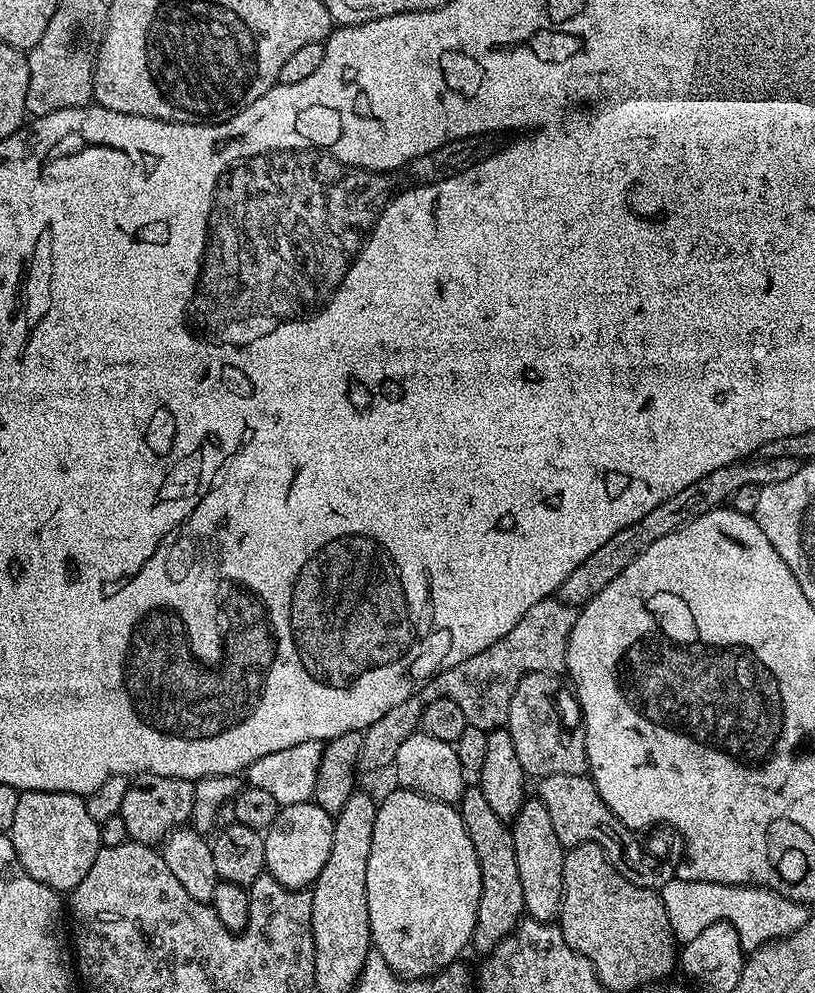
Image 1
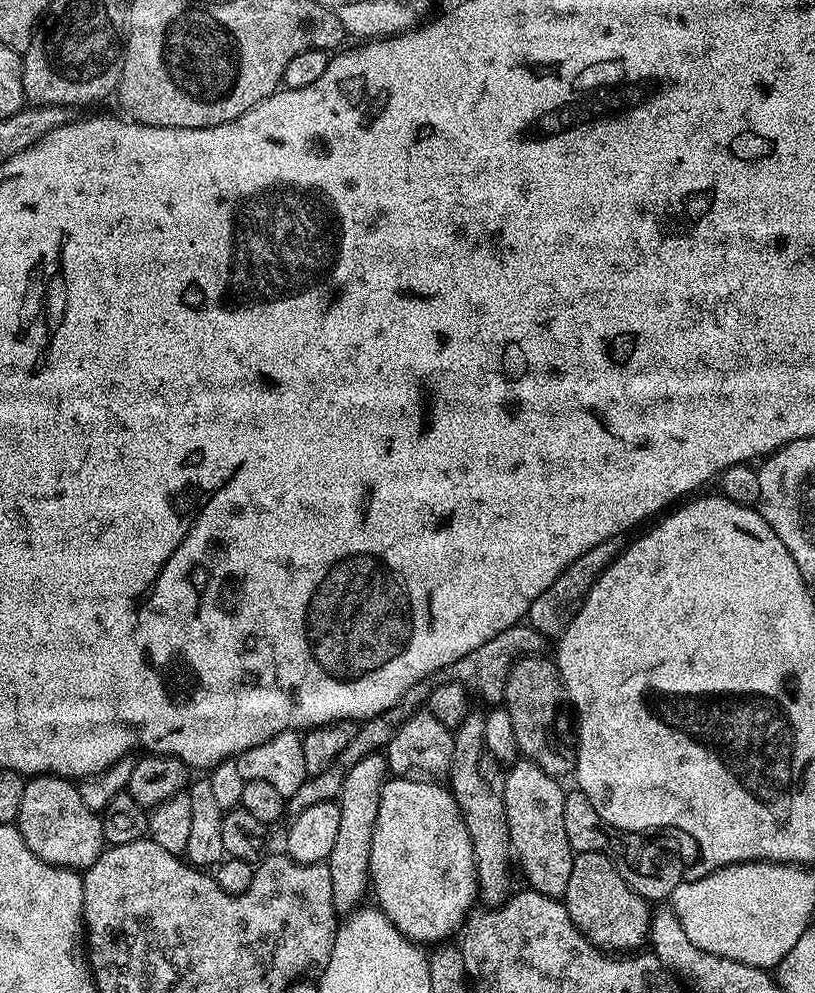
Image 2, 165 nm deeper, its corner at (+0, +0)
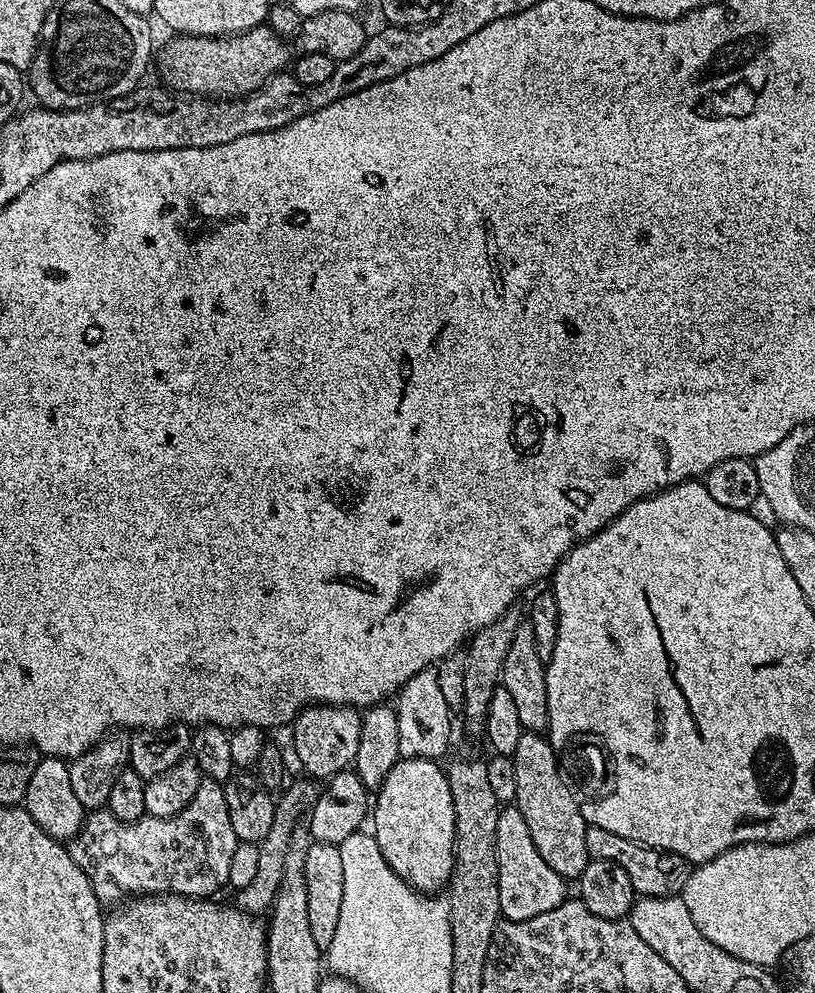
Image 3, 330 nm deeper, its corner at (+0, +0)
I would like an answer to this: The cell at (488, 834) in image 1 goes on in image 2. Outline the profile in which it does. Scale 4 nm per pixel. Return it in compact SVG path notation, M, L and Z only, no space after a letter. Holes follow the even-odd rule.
M469 710L466 718L454 729L452 741L454 742L454 754L450 754L450 766L446 777L447 787L452 793L454 802L458 802L458 810L462 814L462 822L466 822L466 834L470 834L470 846L472 847L472 860L476 864L476 887L478 900L481 905L495 906L504 903L513 891L514 885L508 878L508 862L512 862L514 853L510 842L510 826L506 822L506 806L501 793L495 792L486 784L478 772L478 762L484 754L484 739L486 738L486 722L483 711Z

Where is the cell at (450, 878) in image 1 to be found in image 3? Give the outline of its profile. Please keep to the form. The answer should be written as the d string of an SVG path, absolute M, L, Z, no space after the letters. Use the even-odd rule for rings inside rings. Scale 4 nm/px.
M402 758L386 774L386 782L374 796L374 807L370 812L378 850L390 866L412 888L425 894L436 894L452 879L454 858L454 800L451 798L448 773L435 760L410 760Z

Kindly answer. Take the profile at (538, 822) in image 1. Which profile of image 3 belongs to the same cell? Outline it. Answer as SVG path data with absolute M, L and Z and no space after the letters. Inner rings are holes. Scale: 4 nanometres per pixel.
M525 732L522 738L518 738L518 750L514 750L511 756L517 786L514 806L522 814L522 818L526 818L526 830L530 830L530 838L534 838L534 847L538 849L538 854L542 854L546 866L550 866L550 870L554 870L554 874L558 874L566 882L576 882L579 881L582 870L586 870L589 861L586 850L586 830L589 825L584 821L580 809L581 801L576 800L575 794L568 789L568 784L560 773L560 764L556 761L556 756L557 749L548 741L547 735Z

